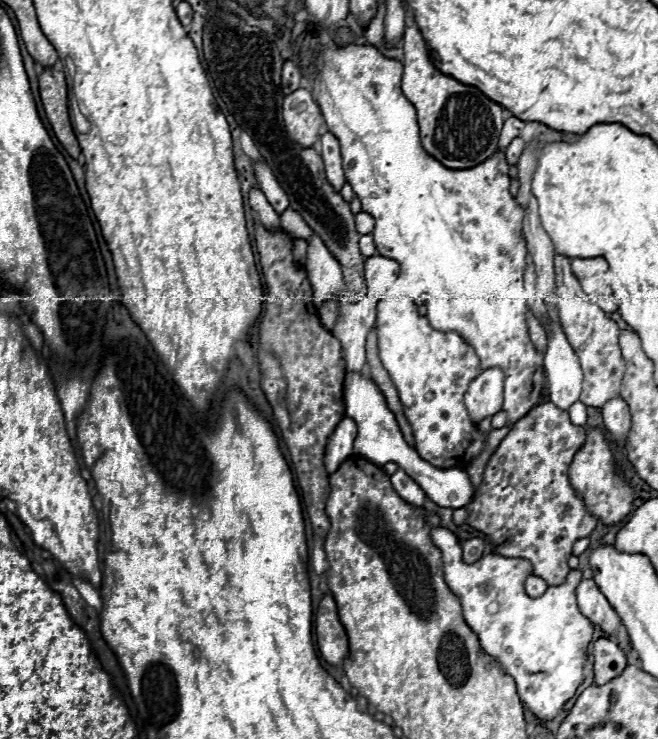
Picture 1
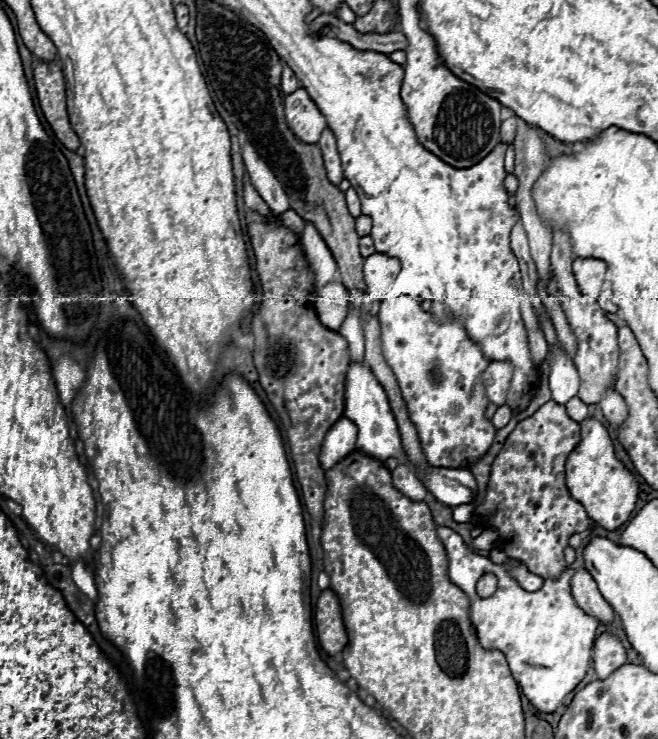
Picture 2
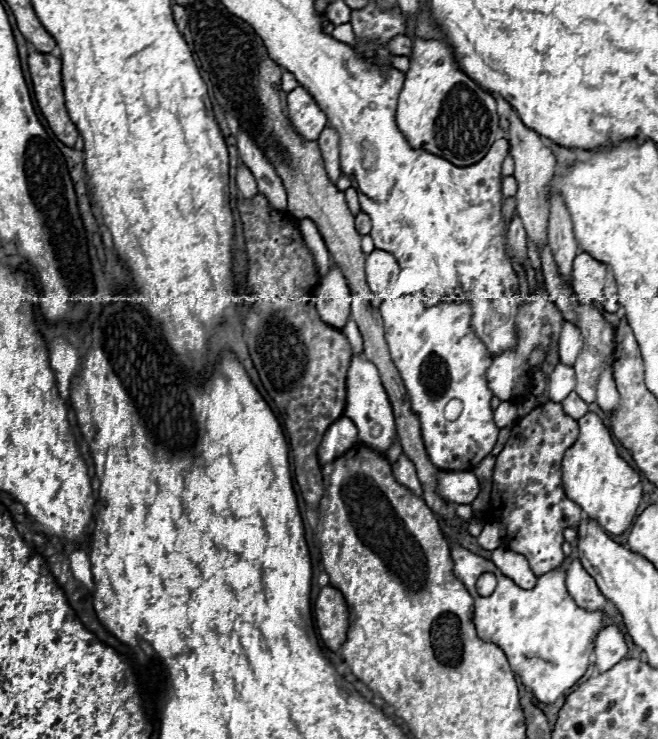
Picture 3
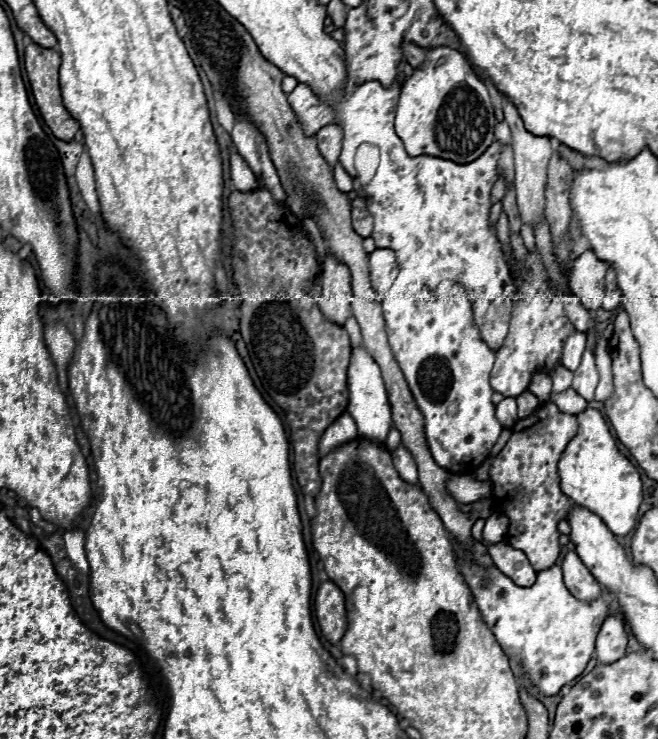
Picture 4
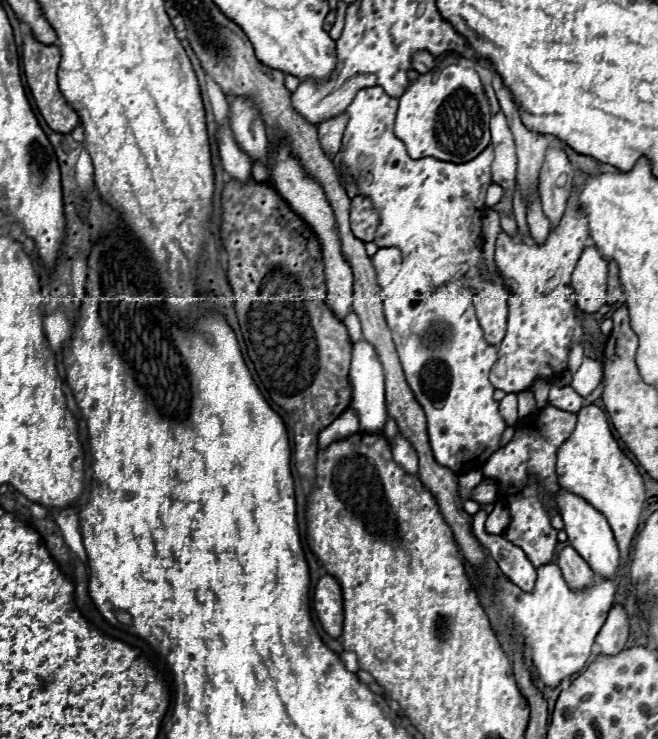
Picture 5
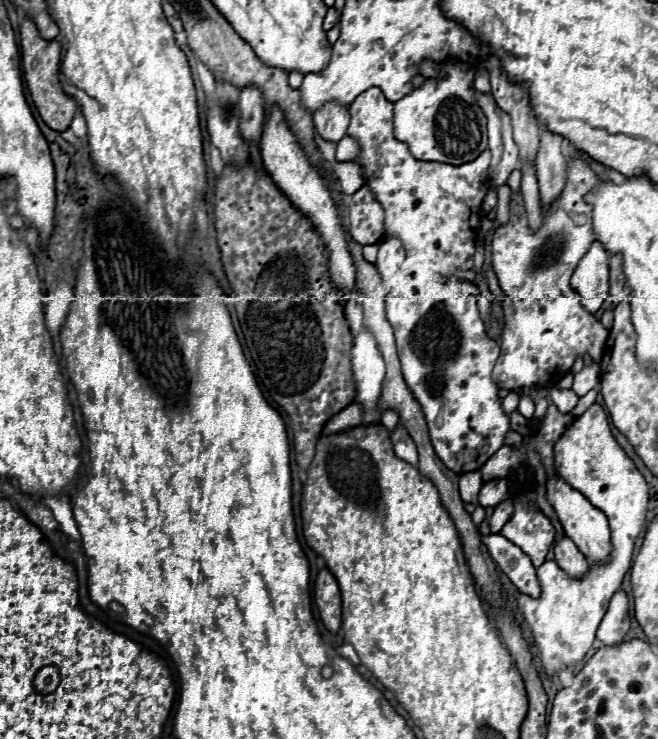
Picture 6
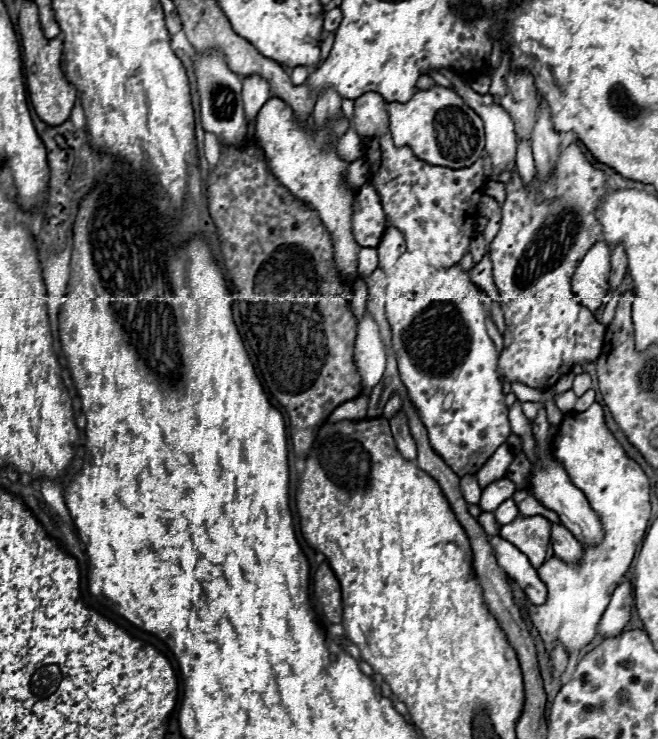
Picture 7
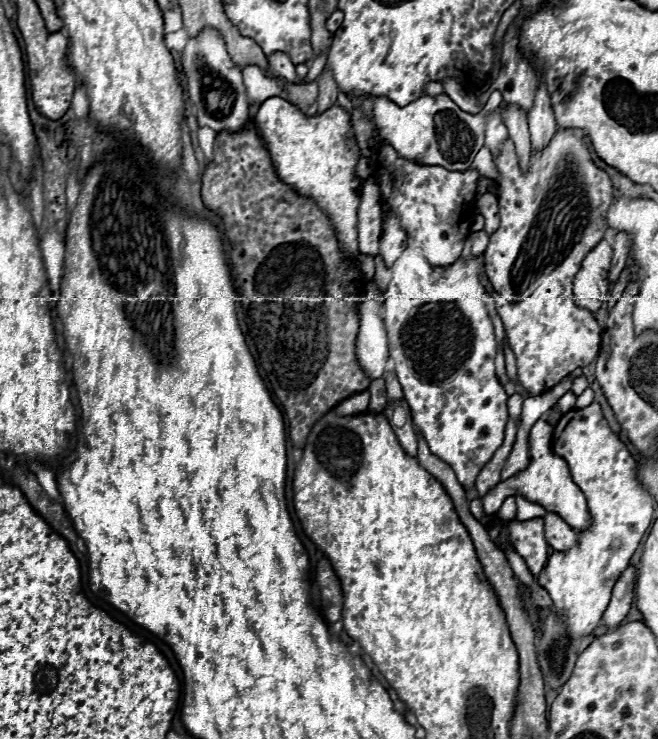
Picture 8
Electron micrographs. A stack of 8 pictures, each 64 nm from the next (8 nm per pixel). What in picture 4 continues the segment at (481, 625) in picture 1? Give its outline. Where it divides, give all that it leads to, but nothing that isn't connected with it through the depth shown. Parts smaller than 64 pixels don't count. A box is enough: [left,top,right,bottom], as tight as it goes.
[456,558,608,696]

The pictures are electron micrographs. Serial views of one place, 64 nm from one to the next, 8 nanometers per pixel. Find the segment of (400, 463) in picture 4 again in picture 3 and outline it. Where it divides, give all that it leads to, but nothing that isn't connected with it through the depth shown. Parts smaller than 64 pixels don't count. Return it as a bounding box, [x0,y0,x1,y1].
[392,454,422,496]

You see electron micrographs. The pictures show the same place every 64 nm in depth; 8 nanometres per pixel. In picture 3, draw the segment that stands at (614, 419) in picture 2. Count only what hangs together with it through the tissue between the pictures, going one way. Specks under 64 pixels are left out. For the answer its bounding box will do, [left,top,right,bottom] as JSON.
[596,368,620,412]

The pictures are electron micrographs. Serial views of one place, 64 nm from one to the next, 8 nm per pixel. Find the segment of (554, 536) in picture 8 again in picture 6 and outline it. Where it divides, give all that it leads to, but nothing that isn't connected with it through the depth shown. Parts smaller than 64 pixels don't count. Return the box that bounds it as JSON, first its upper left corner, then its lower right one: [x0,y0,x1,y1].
[554,536,588,578]

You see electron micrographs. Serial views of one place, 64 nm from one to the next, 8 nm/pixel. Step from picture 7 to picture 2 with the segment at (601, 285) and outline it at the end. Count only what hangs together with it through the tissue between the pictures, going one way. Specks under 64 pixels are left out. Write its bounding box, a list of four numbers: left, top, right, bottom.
[572,258,606,296]

